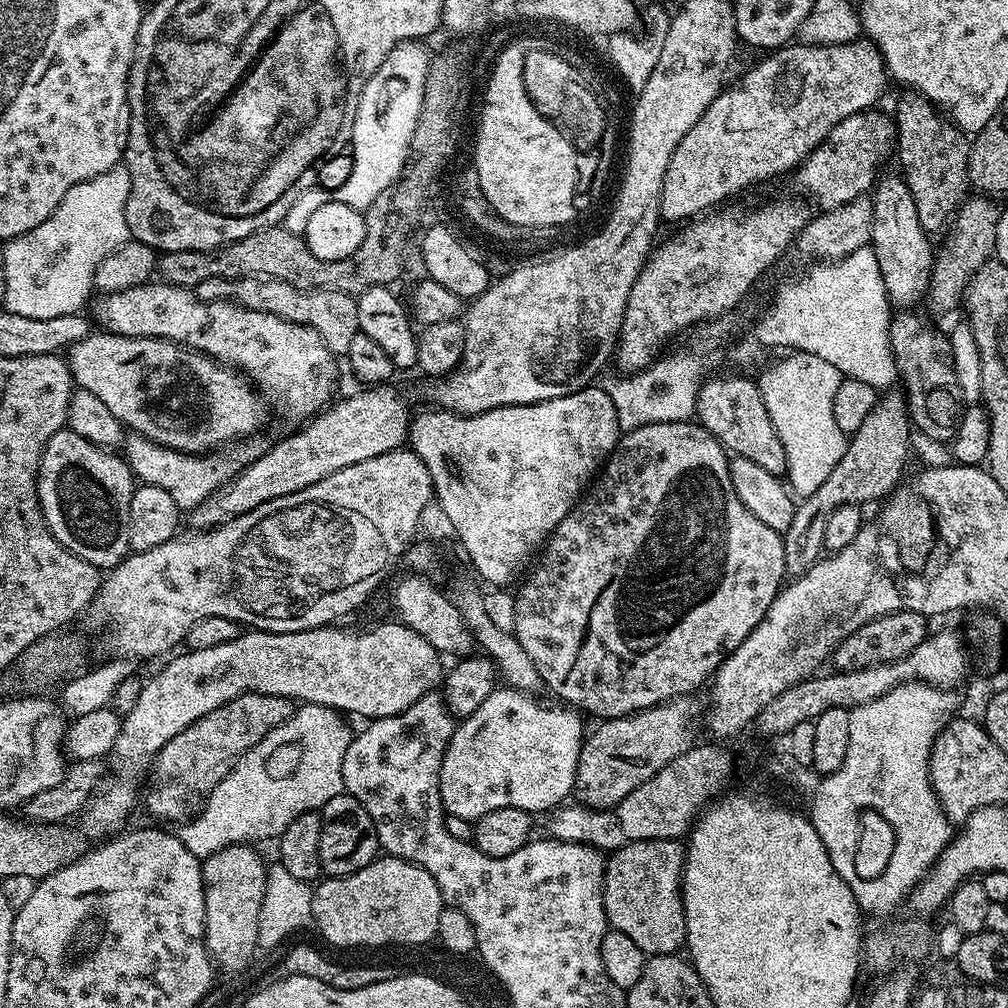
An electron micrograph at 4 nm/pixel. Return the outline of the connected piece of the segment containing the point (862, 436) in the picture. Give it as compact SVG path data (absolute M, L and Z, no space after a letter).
M896 388L885 391L857 432L849 437L839 465L830 472L826 482L797 505L794 519L782 536L785 573L789 577L804 575L819 560L823 553L826 520L834 510L842 505L864 506L866 502L889 497L897 489L906 458L910 456L911 433L905 393Z

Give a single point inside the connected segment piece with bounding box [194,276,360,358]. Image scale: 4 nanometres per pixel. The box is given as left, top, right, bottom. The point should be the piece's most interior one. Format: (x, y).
(335, 315)

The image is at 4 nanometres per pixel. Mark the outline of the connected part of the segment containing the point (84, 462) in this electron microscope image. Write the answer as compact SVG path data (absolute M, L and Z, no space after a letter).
M65 426L44 448L36 489L49 530L78 558L111 570L129 555L128 519L134 487L132 469L123 455L86 442Z

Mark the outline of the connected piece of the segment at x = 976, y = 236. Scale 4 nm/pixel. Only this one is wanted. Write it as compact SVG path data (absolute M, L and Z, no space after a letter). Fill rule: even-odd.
M976 194L965 199L955 214L947 233L948 244L939 246L932 262L932 277L926 293L927 311L933 317L944 316L961 307L964 292L981 266L987 264L996 250L996 225L1000 222L1001 205L995 199Z

